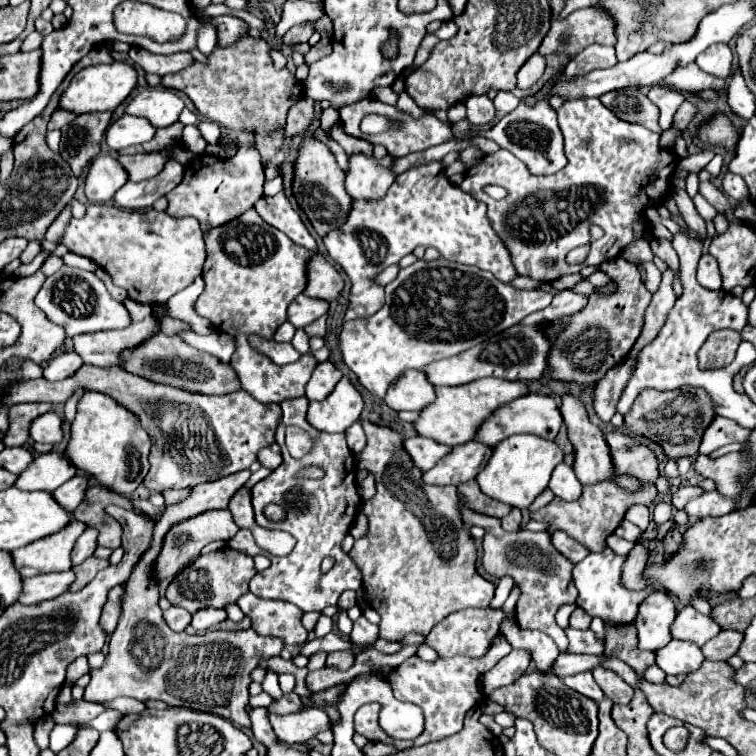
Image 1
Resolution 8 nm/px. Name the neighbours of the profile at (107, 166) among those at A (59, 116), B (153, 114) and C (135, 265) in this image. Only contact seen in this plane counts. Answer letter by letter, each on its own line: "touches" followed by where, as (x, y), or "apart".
A: apart
B: apart
C: touches (99, 202)

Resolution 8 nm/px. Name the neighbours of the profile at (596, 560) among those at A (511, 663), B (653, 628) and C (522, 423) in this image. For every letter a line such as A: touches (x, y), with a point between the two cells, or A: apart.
A: apart
B: touches (642, 602)
C: apart

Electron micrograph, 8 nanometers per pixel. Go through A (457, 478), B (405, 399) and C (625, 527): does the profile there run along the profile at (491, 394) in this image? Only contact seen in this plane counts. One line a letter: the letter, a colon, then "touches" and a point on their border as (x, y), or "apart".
A: touches (461, 443)
B: touches (432, 401)
C: apart

